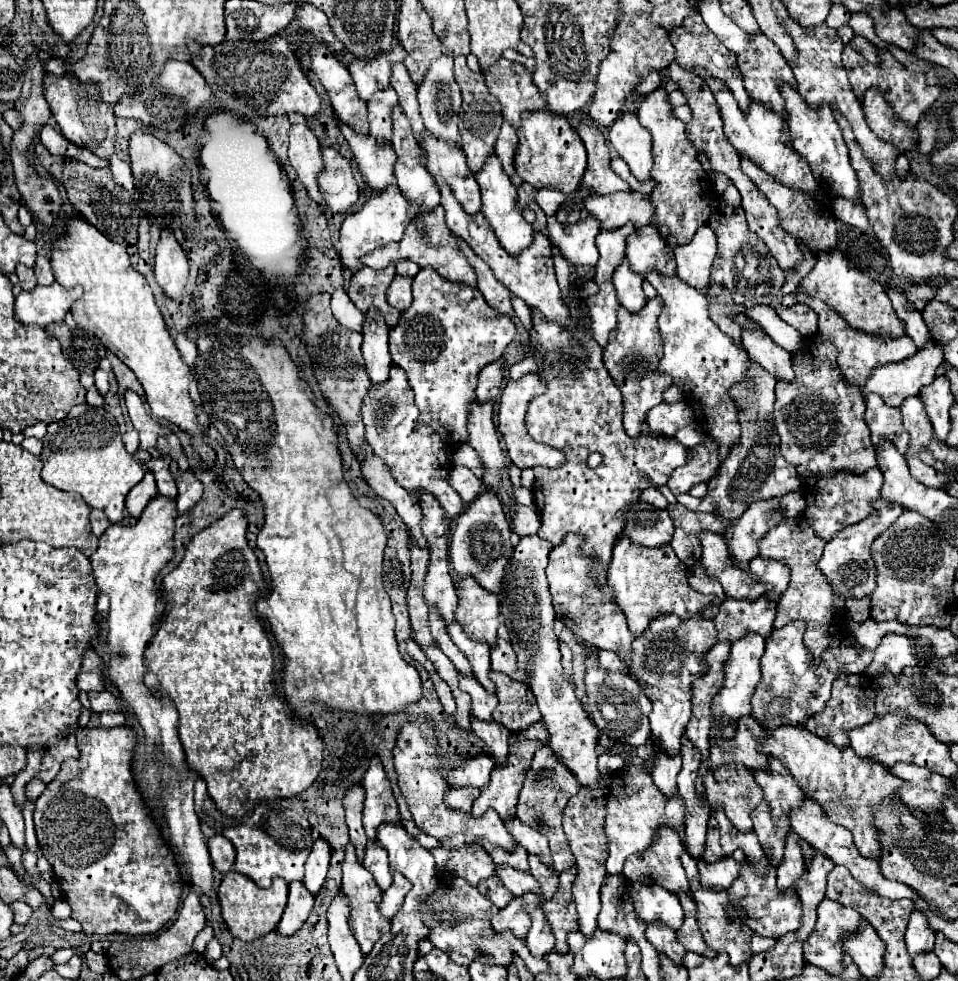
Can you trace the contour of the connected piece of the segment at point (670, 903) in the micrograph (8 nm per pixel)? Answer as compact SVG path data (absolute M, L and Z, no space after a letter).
M631 885L631 901L639 921L643 923L661 923L673 931L683 925L683 909L675 893L659 889L659 885Z

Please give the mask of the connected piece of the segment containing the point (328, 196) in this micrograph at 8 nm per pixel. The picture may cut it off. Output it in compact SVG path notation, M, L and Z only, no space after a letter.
M323 149L325 169L319 175L319 189L335 213L345 213L359 199L359 187L353 177L349 161L335 149Z

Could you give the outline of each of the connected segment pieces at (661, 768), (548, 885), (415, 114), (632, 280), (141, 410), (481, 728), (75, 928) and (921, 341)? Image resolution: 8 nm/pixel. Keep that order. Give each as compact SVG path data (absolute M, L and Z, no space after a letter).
M659 757L653 769L653 781L657 789L671 799L677 793L677 775L681 769L681 757Z
M529 857L529 865L531 865L529 873L539 881L539 885L541 885L541 889L543 889L543 897L545 897L545 899L553 897L555 891L557 891L557 883L559 883L559 881L557 881L557 875L551 873L551 871L547 869L547 865L539 865L539 859L537 859L537 857Z
M395 65L395 73L393 73L393 77L391 77L391 87L397 91L397 95L399 95L399 105L401 105L403 113L407 115L407 119L409 119L409 123L411 123L411 127L413 127L415 137L417 137L419 143L421 143L425 129L423 129L423 119L421 119L421 115L419 115L417 87L413 85L413 81L411 81L405 65Z
M623 261L619 269L615 269L613 273L613 287L617 291L617 299L631 313L639 313L647 303L641 283L643 283L643 277L637 277L637 273L631 273L631 269L627 269L627 261Z
M127 391L125 395L125 403L127 403L127 411L131 417L131 423L135 427L135 431L139 433L139 449L149 451L151 447L155 447L157 437L169 436L172 432L169 428L161 426L151 415L147 415L141 399L137 393Z
M471 721L471 729L473 733L485 741L485 745L489 747L489 751L493 753L495 765L503 765L503 761L507 761L507 747L509 747L509 737L507 729L503 729L503 725L495 723L495 721Z
M50 915L48 917L48 921L56 925L57 927L65 929L67 931L71 931L71 932L81 932L82 931L81 924L73 918L69 918L66 920L59 920L59 919L55 919L55 917Z
M891 289L891 291L887 291L887 295L889 295L891 303L895 303L895 309L897 309L899 317L903 317L903 321L907 325L907 335L913 339L917 349L923 349L931 341L931 335L929 335L929 329L927 329L927 325L921 317L921 313L907 305L903 293Z

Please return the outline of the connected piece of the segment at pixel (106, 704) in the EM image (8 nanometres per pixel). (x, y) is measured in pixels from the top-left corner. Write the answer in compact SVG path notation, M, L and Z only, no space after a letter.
M91 691L89 693L89 703L91 703L91 711L95 711L95 713L119 711L119 701L109 691L99 691L99 693L97 691Z

